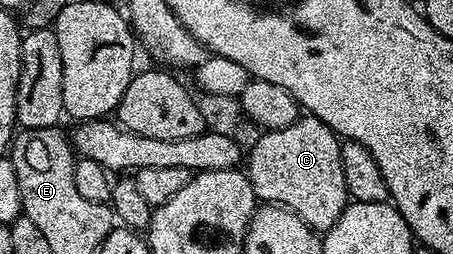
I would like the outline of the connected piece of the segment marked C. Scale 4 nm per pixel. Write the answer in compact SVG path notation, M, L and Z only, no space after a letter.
M304 114L282 130L264 130L259 135L246 156L248 181L254 186L257 201L281 204L317 233L327 232L350 203L346 178L342 178L341 141L336 133L317 116Z

